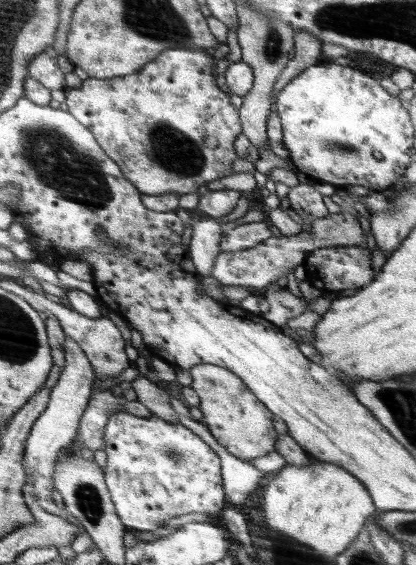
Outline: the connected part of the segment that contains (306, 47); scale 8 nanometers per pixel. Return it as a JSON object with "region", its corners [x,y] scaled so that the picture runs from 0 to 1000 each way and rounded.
{"region":[[[731,55],[712,57],[712,90],[707,103],[695,106],[692,117],[678,126],[673,142],[654,163],[654,179],[663,184],[663,170],[668,161],[680,158],[685,149],[692,149],[709,135],[731,127],[736,120],[762,113],[769,94],[774,94],[776,74],[769,67],[757,65],[752,60]]]}

